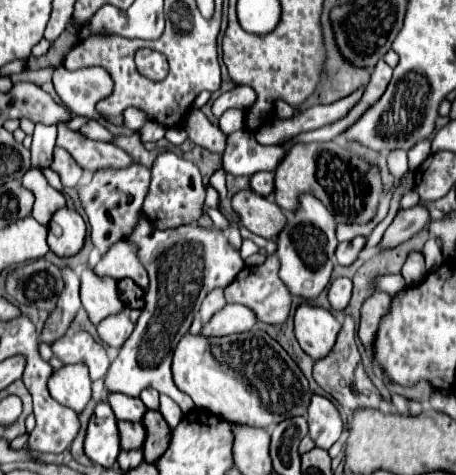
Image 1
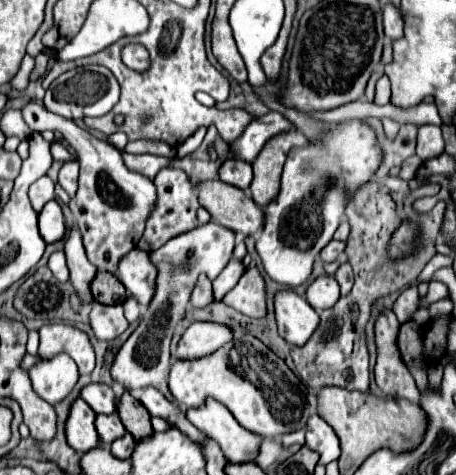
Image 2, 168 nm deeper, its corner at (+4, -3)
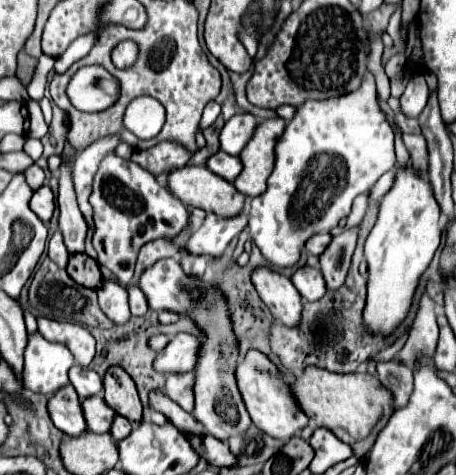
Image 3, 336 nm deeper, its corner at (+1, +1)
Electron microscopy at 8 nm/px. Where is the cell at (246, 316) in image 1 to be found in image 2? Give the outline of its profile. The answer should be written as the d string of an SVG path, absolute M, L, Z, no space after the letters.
M194 322L180 338L180 344L174 352L174 360L196 360L208 356L210 352L216 352L218 348L222 348L222 344L228 344L230 340L230 328L214 322Z

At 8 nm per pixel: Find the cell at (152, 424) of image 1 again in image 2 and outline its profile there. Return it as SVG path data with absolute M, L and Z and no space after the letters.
M124 392L118 398L118 416L120 416L126 432L130 432L134 436L134 440L142 440L142 438L148 438L152 434L150 414L128 392Z

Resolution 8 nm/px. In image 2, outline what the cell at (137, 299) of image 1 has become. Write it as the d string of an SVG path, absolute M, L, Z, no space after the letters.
M98 272L94 284L90 284L90 292L100 304L122 304L126 298L126 288L110 272Z

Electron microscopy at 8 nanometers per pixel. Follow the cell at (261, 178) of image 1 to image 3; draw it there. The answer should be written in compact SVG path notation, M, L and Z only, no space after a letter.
M217 152L215 156L211 156L207 160L207 166L211 168L211 172L215 172L217 176L233 182L241 170L243 170L243 164L241 164L241 158L239 156L229 156L225 152Z

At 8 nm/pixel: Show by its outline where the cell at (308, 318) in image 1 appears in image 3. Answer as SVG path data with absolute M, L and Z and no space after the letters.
M257 268L253 272L253 284L275 320L289 328L301 324L303 298L289 278L269 268Z

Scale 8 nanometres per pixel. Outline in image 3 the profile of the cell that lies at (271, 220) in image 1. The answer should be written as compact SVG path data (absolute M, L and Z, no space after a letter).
M207 166L177 168L167 176L167 186L173 192L173 196L179 198L183 204L187 204L191 208L203 208L205 212L213 212L221 218L237 216L245 208L245 196L241 192L237 192L237 188L231 182L227 182L221 176L209 172Z

